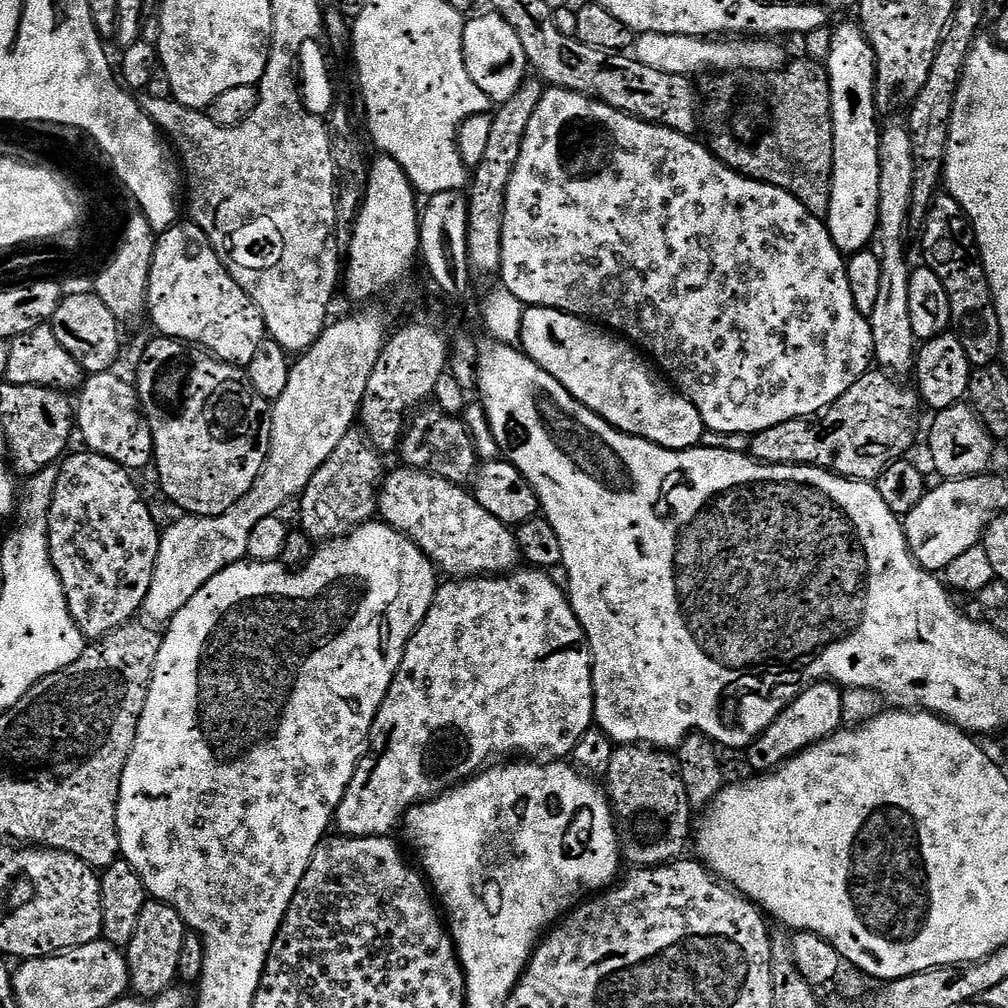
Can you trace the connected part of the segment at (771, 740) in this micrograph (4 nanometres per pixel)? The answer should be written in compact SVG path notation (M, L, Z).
M831 682L811 684L802 694L798 694L798 698L794 698L794 702L790 702L782 710L782 714L778 714L778 718L774 718L774 722L766 726L764 733L758 736L754 743L748 745L746 755L749 766L756 771L753 773L774 772L791 756L797 756L799 752L814 746L819 740L825 740L826 737L841 731L844 724L843 697L844 692L840 685Z

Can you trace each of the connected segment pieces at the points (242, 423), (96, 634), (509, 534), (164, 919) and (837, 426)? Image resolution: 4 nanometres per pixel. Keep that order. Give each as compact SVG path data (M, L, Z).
M160 336L155 339L145 346L144 353L140 356L140 365L136 368L134 387L137 396L140 397L140 411L144 413L144 419L148 421L148 428L152 432L154 469L156 468L157 474L160 475L160 488L181 508L179 510L181 513L193 516L217 516L230 510L230 506L237 504L252 489L254 482L264 468L270 450L270 434L272 433L269 401L262 399L252 389L252 385L248 383L248 373L243 367L225 364L224 361L217 360L211 352L206 352L199 346L186 344L182 340L173 340L171 336Z
M73 451L71 454L65 455L59 465L60 473L56 479L54 498L48 515L48 549L50 550L50 558L52 559L54 570L64 587L70 614L74 618L78 630L89 641L93 642L102 639L104 635L110 634L111 631L118 630L123 624L129 623L133 619L132 615L135 612L139 613L143 609L144 599L150 590L150 578L154 574L154 562L158 558L161 529L159 527L156 528L156 520L152 517L152 512L148 509L147 502L140 497L140 492L136 489L135 482L132 481L133 473L129 469L123 468L120 464L115 464L110 458L99 456L97 452L79 451L76 453Z
M399 466L383 477L378 516L403 536L409 536L448 578L507 574L517 567L513 529L478 503L467 487L446 482L429 472Z
M149 899L145 903L138 918L138 930L134 930L134 938L126 949L130 988L137 997L157 996L177 983L178 958L182 955L185 935L186 925L178 910L160 900Z
M869 370L865 376L858 378L842 398L833 404L815 412L812 416L794 418L770 430L762 430L751 437L752 459L761 464L808 464L812 468L827 468L837 476L847 476L849 480L867 480L874 482L886 470L890 462L907 457L912 443L916 440L916 431L920 428L921 401L911 387L903 388L899 379L893 378L884 370Z

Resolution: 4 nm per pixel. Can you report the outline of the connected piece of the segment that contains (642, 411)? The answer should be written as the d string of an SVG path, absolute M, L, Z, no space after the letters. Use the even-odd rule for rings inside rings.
M528 306L525 307L522 318L519 347L534 363L542 366L546 374L562 382L562 386L566 386L566 390L574 399L582 402L590 410L594 410L594 414L610 422L610 426L614 426L619 432L640 436L644 440L649 440L651 444L675 452L697 447L703 441L700 439L706 436L702 414L698 414L696 407L685 396L680 395L671 383L663 379L656 380L657 373L653 365L627 339L605 330L599 323L583 316L572 316L557 308Z

